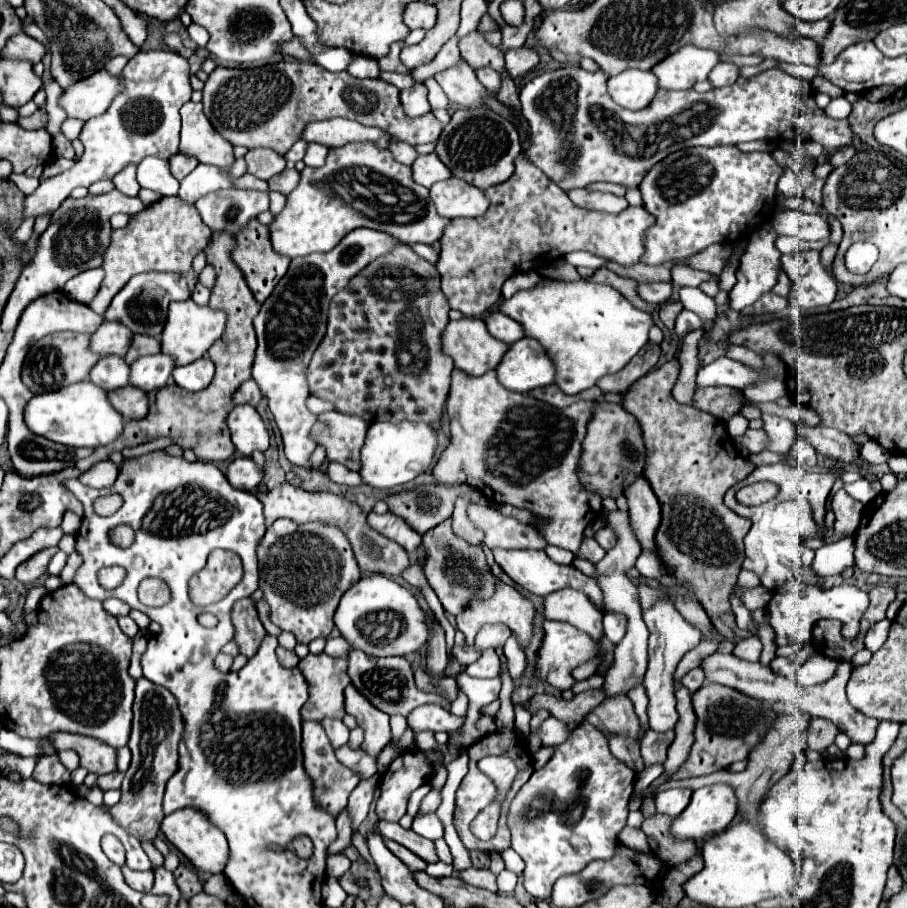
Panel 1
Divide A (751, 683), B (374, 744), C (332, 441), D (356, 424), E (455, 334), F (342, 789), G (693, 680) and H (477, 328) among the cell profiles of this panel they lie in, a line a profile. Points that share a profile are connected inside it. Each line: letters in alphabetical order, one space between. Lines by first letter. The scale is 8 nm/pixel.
A
B
C D
E H
F
G

